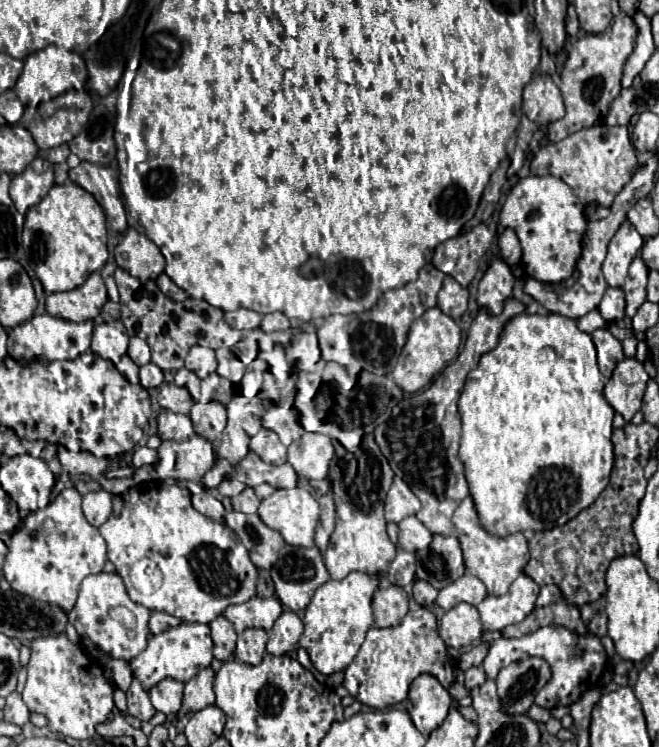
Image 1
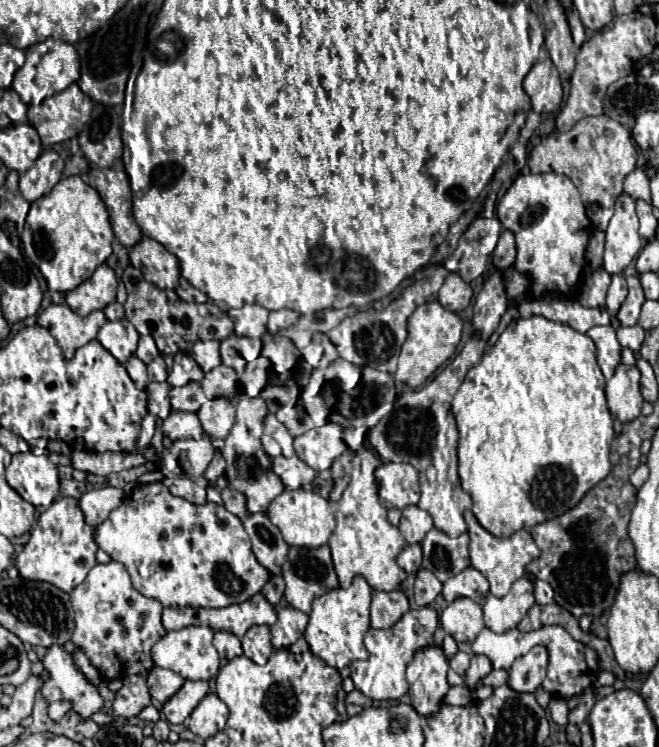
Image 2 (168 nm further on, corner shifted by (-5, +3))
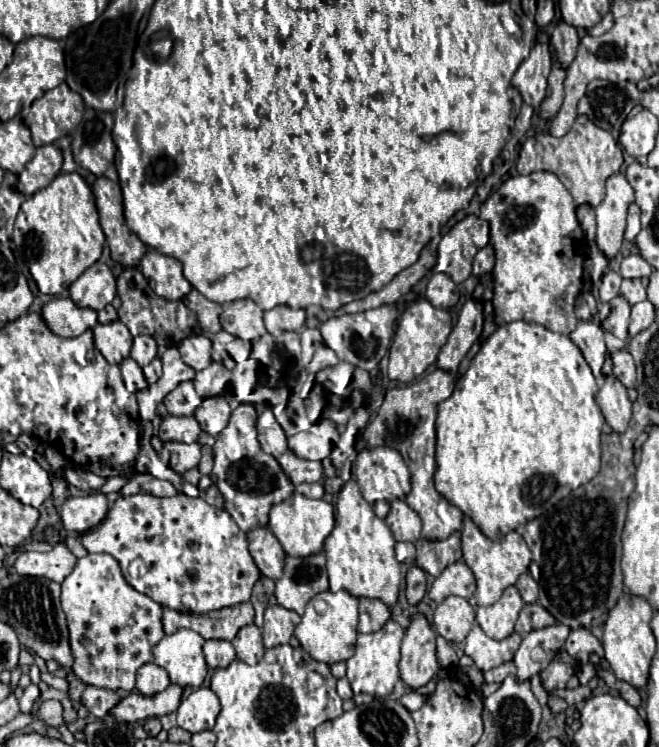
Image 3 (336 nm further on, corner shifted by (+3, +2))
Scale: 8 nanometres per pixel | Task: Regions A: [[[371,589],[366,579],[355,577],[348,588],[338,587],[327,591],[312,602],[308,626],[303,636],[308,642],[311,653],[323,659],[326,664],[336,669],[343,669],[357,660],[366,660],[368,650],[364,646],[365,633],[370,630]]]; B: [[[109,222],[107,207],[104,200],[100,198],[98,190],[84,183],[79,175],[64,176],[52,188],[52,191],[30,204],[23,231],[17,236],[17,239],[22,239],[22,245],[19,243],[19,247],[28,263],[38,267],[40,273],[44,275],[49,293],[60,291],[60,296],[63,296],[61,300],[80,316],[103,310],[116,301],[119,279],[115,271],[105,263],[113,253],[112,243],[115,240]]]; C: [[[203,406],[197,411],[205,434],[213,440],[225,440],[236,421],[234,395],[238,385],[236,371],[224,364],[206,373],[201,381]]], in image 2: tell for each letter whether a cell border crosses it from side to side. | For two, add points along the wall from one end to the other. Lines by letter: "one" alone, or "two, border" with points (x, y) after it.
A: one
B: two, border (104, 262), (88, 278), (78, 286), (68, 290), (63, 296)
C: two, border (204, 399), (221, 396), (233, 401)

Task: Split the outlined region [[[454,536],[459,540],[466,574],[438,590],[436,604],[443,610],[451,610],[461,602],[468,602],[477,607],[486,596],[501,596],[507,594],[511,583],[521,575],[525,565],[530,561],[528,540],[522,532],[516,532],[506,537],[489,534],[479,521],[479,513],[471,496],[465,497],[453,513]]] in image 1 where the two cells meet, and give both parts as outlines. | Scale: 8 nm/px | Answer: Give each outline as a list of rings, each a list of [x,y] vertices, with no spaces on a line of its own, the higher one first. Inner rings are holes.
[[[471,496],[465,497],[453,513],[454,536],[459,540],[466,573],[476,576],[485,584],[488,595],[507,594],[511,583],[521,575],[530,561],[528,540],[522,532],[506,537],[489,534],[479,521],[479,513]]]
[[[466,573],[449,586],[438,590],[436,604],[443,610],[451,610],[461,602],[468,602],[477,607],[486,596],[488,593],[485,584],[476,576]]]

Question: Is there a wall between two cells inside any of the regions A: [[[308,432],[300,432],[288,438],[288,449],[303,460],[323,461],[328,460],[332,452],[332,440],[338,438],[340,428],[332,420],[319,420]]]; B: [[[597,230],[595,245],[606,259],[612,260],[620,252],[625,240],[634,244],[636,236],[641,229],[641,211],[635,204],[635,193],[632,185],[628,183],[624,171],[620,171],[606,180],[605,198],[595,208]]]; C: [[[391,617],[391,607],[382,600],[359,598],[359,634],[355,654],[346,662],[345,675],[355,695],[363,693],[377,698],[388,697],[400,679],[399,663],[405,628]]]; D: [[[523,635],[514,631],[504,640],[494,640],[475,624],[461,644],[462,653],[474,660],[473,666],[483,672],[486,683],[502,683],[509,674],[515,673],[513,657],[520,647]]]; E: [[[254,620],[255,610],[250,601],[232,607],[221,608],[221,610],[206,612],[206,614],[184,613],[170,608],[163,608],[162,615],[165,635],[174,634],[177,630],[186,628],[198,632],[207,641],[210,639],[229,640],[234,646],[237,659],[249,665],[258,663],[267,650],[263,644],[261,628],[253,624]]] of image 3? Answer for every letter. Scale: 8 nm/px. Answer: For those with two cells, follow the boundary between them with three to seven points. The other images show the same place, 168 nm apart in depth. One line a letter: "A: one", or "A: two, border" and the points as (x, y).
A: one
B: two, border (634, 203), (627, 208), (626, 226), (623, 233), (625, 239)
C: two, border (390, 616), (379, 629), (359, 633)
D: two, border (512, 661), (504, 662), (483, 673)
E: two, border (252, 624), (244, 625), (230, 640)

